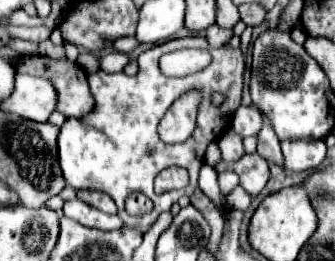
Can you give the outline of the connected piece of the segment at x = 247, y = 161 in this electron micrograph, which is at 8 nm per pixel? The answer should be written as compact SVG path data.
M254 153L254 155L244 155L242 159L238 159L238 161L234 161L234 163L221 161L214 169L218 174L223 172L223 170L234 171L234 173L240 177L240 185L242 185L252 197L256 197L256 195L264 189L268 177L270 177L268 163L266 163L258 153Z

